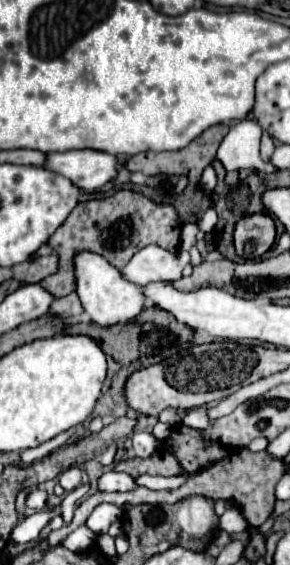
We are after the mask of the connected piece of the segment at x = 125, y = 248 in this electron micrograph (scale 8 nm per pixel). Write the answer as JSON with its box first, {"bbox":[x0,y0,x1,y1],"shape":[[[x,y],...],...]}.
{"bbox":[40,190,180,298],"shape":[[[120,190],[110,198],[88,200],[76,204],[66,222],[48,238],[48,246],[58,254],[58,270],[44,278],[40,286],[50,290],[54,298],[68,296],[74,292],[74,272],[72,256],[80,250],[90,250],[104,256],[112,266],[122,268],[138,250],[144,246],[156,244],[168,252],[176,252],[180,244],[180,218],[172,204],[158,204],[150,198],[132,192]]]}

